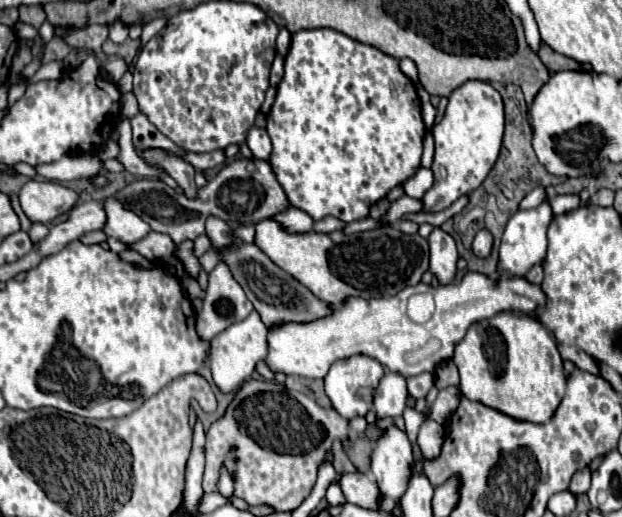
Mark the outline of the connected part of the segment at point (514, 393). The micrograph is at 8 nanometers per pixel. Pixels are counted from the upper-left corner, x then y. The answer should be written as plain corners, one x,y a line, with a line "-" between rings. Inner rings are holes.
501,312
493,318
487,318
483,322
473,324
465,338
457,344
453,362
459,368
461,374
461,394
469,400
481,402
501,414
507,414
521,422
535,422
545,424
561,404
563,392
567,388
567,376
563,372
563,360
559,356
557,344
551,336
551,332
531,316
519,318
511,312

